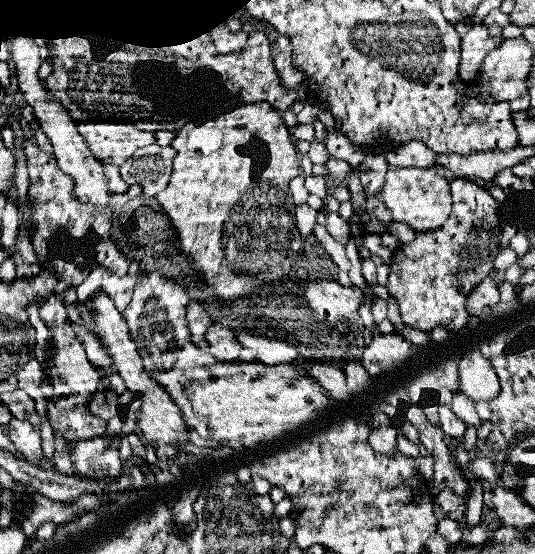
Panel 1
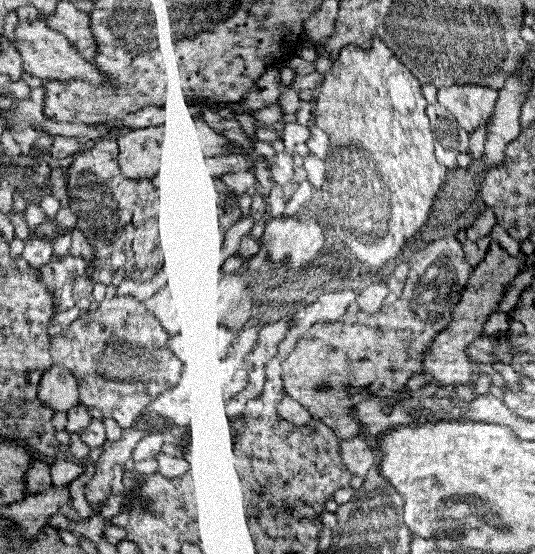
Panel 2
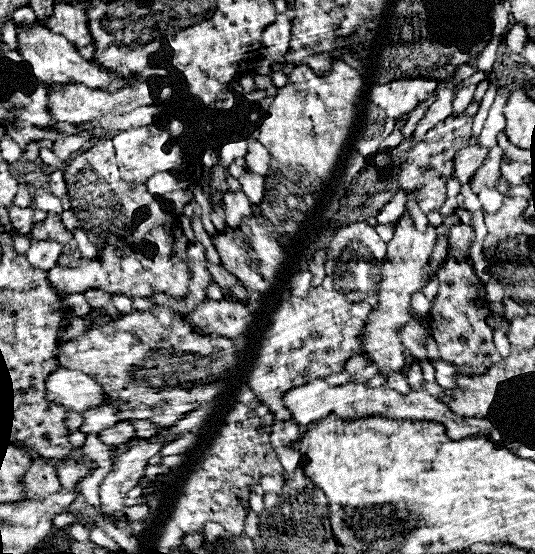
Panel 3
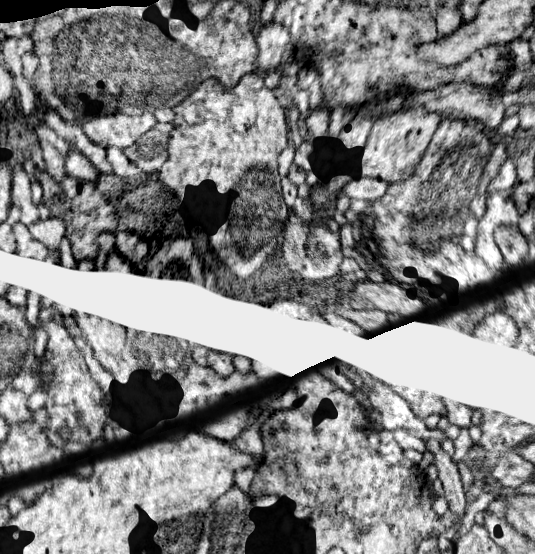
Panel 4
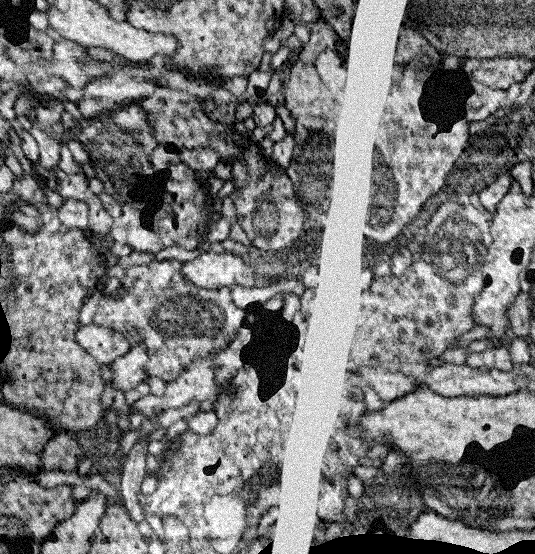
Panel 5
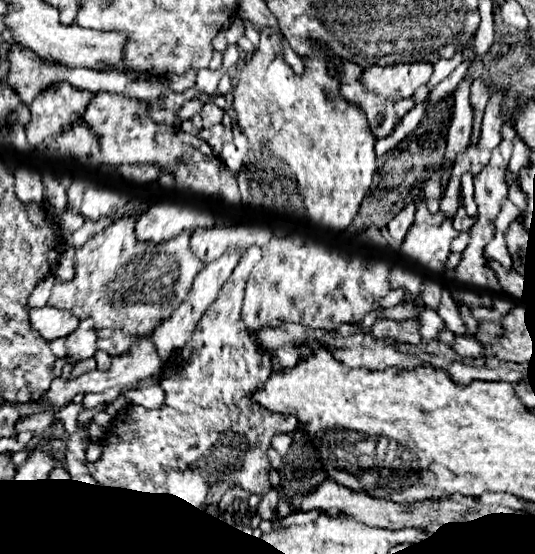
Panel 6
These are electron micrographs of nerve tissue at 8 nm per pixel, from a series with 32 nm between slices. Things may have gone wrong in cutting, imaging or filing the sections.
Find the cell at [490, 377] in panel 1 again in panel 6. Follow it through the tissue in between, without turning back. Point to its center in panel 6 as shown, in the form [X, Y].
[53, 323]

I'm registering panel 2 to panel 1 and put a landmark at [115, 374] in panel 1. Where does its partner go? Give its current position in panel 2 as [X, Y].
[486, 323]

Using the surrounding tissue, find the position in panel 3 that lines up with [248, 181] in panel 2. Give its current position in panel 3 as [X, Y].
[187, 198]

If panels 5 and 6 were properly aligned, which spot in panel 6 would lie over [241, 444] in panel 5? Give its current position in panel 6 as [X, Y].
[195, 418]

